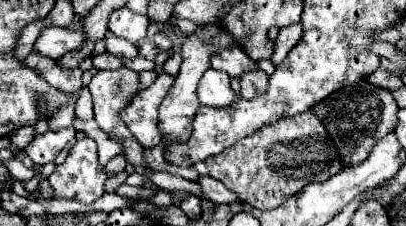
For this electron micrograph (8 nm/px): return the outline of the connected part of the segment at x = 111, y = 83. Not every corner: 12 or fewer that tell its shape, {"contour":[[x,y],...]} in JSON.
{"contour":[[127,67],[97,71],[89,91],[95,121],[121,137],[125,159],[149,185],[143,147],[131,137],[119,111],[139,87]]}

